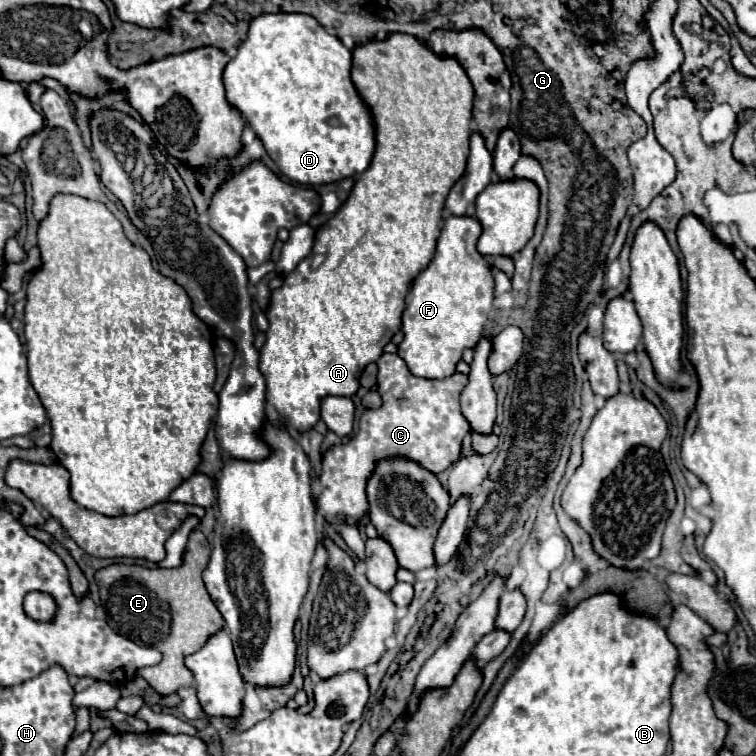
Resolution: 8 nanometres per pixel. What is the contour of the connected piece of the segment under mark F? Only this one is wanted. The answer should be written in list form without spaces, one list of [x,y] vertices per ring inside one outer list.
[[[449,216],[437,238],[435,258],[413,280],[405,298],[403,342],[397,354],[421,378],[447,378],[455,372],[465,348],[473,348],[493,308],[493,272],[477,252],[481,224],[471,216]]]

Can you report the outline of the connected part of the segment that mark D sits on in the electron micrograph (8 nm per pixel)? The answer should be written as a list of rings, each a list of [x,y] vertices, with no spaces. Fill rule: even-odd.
[[[283,12],[281,14],[257,16],[257,20],[253,20],[253,24],[249,26],[247,40],[241,44],[235,58],[229,60],[229,64],[225,68],[225,74],[223,74],[227,100],[233,108],[237,108],[243,114],[243,118],[249,122],[249,126],[253,128],[257,138],[263,142],[271,160],[279,166],[281,174],[285,174],[289,180],[299,182],[299,184],[313,184],[313,186],[315,184],[329,184],[329,182],[337,182],[337,180],[361,174],[369,166],[369,162],[373,158],[373,150],[375,150],[375,128],[373,128],[373,120],[371,120],[371,114],[369,114],[367,106],[363,104],[363,100],[359,98],[359,94],[357,94],[357,90],[351,82],[351,66],[353,66],[351,52],[341,44],[341,40],[337,40],[337,36],[325,32],[325,28],[321,28],[321,24],[317,24],[317,20],[313,20],[313,16],[283,14]]]

